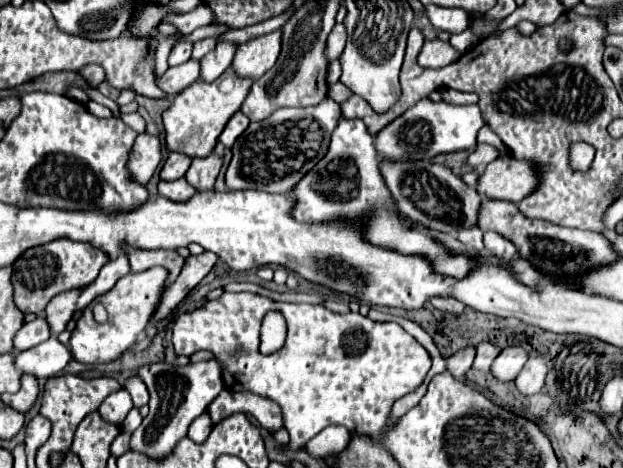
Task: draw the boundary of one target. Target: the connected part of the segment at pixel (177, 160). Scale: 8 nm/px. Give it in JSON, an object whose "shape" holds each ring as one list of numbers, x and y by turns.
{"shape":[[170,152,162,170,160,170,160,180,178,180,182,178,190,168,190,158,178,152]]}

